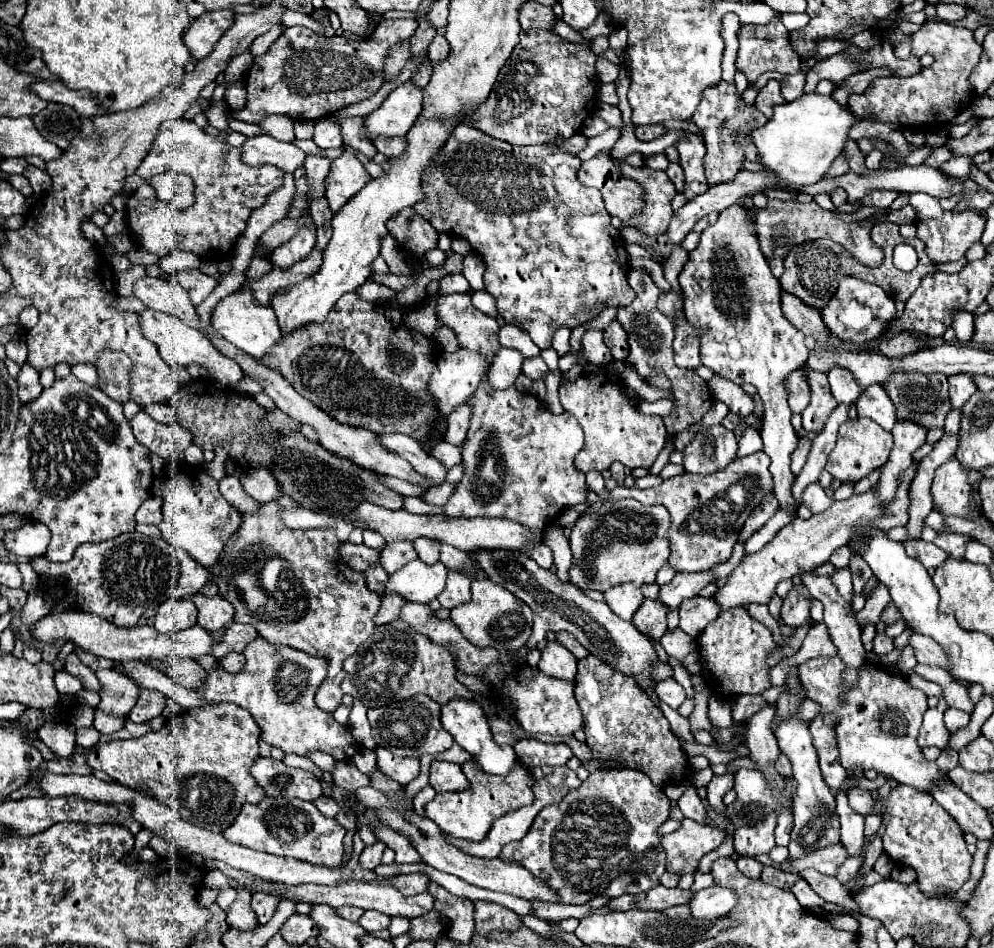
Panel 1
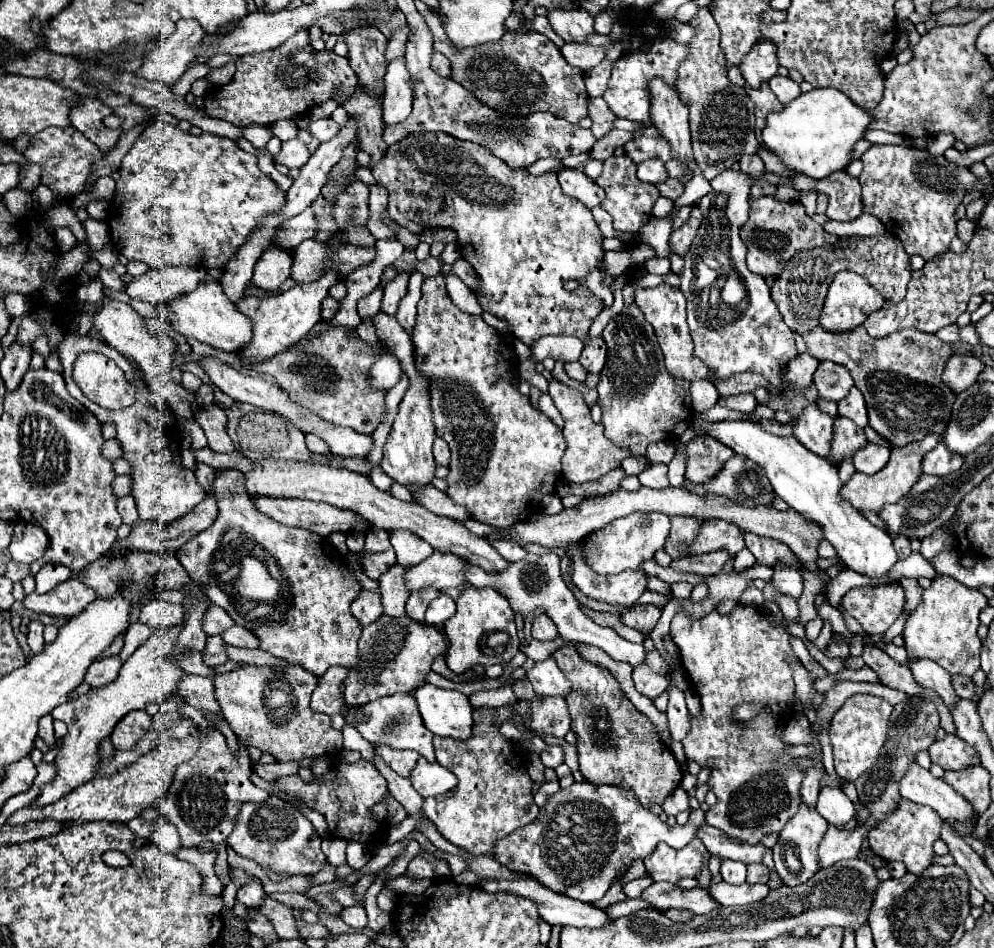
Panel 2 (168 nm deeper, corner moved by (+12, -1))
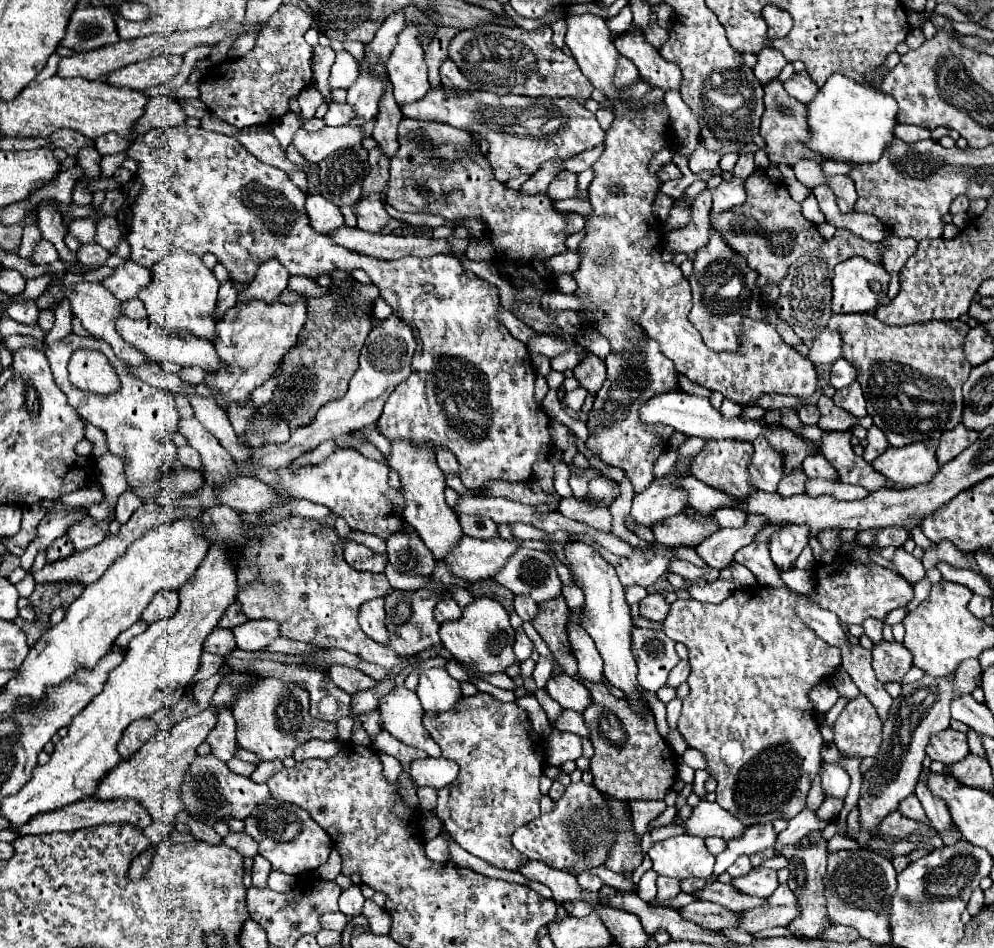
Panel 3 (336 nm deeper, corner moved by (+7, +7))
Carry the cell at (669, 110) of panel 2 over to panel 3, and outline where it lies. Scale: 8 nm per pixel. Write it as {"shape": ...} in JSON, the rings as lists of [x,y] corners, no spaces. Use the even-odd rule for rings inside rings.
{"shape":[[[630,28],[626,34],[622,34],[620,38],[614,40],[614,46],[618,48],[620,54],[624,54],[626,58],[630,58],[636,64],[636,68],[646,84],[662,88],[664,92],[680,90],[682,74],[680,74],[678,66],[674,66],[672,62],[666,62],[658,54],[658,50],[652,48],[644,40],[644,34],[640,30]]]}

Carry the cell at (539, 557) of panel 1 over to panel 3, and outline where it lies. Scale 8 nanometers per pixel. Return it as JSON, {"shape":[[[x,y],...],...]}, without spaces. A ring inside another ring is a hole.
{"shape":[[[462,516],[460,518],[460,526],[462,532],[466,536],[472,538],[480,538],[480,540],[490,540],[490,538],[498,538],[498,524],[494,524],[492,518],[484,518],[484,516]]]}

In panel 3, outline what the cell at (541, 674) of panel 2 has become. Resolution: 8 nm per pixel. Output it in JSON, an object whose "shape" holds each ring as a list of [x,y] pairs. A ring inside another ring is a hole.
{"shape":[[[566,672],[552,676],[546,684],[546,692],[562,708],[572,708],[576,712],[584,712],[584,708],[590,704],[590,694],[588,694],[586,686],[574,678],[570,678]]]}

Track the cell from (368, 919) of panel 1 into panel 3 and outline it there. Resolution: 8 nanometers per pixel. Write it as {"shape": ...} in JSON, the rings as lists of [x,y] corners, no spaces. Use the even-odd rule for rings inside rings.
{"shape":[[[352,886],[352,888],[348,888],[348,890],[342,892],[342,896],[338,900],[338,906],[340,906],[342,914],[346,914],[348,918],[352,918],[352,916],[362,914],[364,902],[366,902],[366,898],[362,896],[360,886]]]}

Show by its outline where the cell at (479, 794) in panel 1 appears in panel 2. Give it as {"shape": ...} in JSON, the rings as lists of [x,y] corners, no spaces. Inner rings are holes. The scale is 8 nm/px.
{"shape":[[[475,708],[471,738],[467,740],[433,738],[437,762],[453,772],[459,778],[459,784],[455,790],[439,797],[425,798],[423,802],[423,812],[435,824],[439,834],[471,856],[493,856],[497,840],[531,824],[539,814],[539,806],[531,798],[527,760],[519,756],[515,744],[499,732],[493,714],[493,708]]]}

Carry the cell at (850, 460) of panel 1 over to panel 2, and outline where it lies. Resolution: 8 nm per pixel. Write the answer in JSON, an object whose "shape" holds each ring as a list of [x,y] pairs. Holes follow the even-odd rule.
{"shape":[[[841,416],[833,420],[833,442],[831,442],[831,456],[835,464],[839,464],[843,458],[853,456],[859,448],[867,444],[863,428],[859,428],[855,422],[849,422]]]}

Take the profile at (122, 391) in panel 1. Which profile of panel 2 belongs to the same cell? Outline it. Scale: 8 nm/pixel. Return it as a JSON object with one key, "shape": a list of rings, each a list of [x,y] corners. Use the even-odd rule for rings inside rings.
{"shape":[[[65,334],[65,340],[59,344],[59,360],[63,366],[63,380],[65,386],[69,390],[69,394],[83,404],[101,424],[111,422],[115,426],[115,438],[119,440],[121,448],[123,448],[123,458],[131,464],[131,496],[135,498],[137,510],[139,510],[139,518],[141,520],[163,520],[163,522],[173,522],[185,514],[189,514],[205,496],[207,492],[197,484],[197,478],[193,474],[193,470],[185,468],[181,462],[181,432],[177,426],[177,420],[173,416],[173,410],[169,408],[167,400],[161,398],[159,394],[153,394],[153,390],[149,390],[149,386],[139,386],[135,390],[135,402],[133,406],[125,408],[125,410],[105,410],[101,406],[97,406],[95,402],[89,402],[89,398],[81,396],[81,390],[77,390],[77,384],[71,378],[71,368],[73,362],[77,358],[77,354],[81,352],[101,352],[105,356],[109,356],[123,372],[125,378],[133,384],[137,374],[135,368],[127,362],[125,356],[117,354],[117,350],[105,346],[105,342],[97,340],[97,338],[89,338],[89,336],[81,336],[81,334]]]}

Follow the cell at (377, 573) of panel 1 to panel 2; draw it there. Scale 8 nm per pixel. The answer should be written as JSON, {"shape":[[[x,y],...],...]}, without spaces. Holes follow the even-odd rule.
{"shape":[[[361,592],[359,598],[351,604],[351,612],[357,618],[359,626],[365,628],[369,624],[373,624],[381,614],[383,614],[383,606],[381,606],[381,596],[373,594],[373,592]]]}

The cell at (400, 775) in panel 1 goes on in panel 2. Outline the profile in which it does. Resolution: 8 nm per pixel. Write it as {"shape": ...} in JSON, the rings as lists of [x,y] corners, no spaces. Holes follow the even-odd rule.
{"shape":[[[379,746],[381,758],[403,778],[409,778],[419,754],[411,750],[395,750],[389,746]]]}

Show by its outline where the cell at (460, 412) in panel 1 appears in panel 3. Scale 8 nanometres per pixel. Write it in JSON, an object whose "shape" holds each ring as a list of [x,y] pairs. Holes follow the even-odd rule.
{"shape":[[[436,446],[436,458],[438,458],[438,466],[444,474],[448,474],[448,472],[456,474],[458,472],[458,462],[456,462],[454,454],[450,454],[450,450],[446,450],[442,446]]]}

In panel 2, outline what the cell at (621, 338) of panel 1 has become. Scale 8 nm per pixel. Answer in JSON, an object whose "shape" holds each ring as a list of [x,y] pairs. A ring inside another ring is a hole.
{"shape":[[[593,338],[585,344],[581,356],[579,356],[579,364],[589,372],[589,374],[599,374],[601,368],[605,366],[605,342],[603,338]]]}

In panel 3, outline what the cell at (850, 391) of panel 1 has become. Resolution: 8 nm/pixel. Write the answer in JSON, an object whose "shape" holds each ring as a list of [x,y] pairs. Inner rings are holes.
{"shape":[[[838,358],[834,364],[832,364],[832,370],[830,370],[830,384],[840,390],[848,384],[852,384],[856,380],[856,370],[854,366],[850,366],[844,358]]]}

